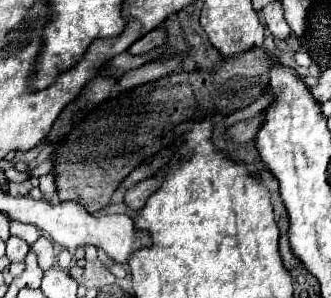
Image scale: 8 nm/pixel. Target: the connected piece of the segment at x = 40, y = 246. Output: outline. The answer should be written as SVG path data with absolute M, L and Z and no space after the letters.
M39 238L31 248L35 250L35 254L37 254L37 258L39 258L39 266L41 266L43 270L53 268L53 264L55 264L55 258L57 258L57 256L55 256L53 244L51 244L47 238Z

